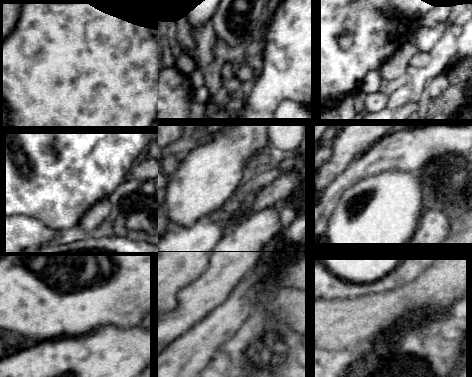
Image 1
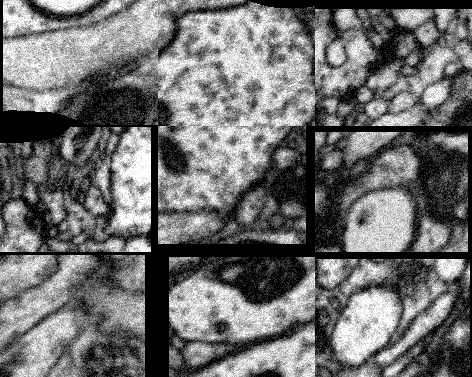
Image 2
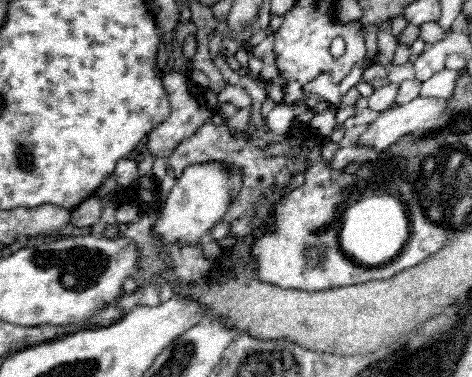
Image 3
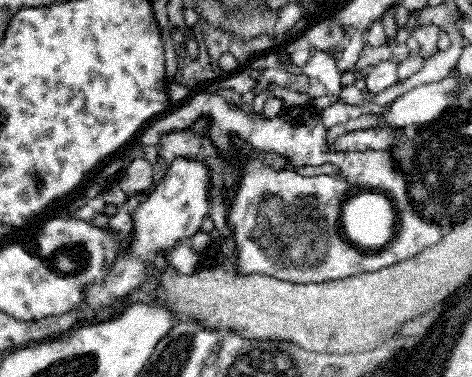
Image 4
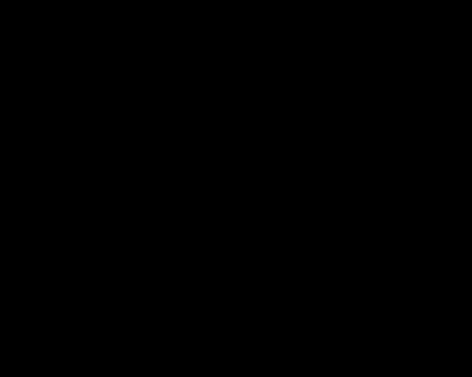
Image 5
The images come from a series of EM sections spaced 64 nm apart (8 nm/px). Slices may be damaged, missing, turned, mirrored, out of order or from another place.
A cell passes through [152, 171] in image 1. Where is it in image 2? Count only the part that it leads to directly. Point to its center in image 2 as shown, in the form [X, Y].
[284, 158]

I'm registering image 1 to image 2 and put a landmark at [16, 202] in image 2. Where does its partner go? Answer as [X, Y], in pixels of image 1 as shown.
[171, 68]

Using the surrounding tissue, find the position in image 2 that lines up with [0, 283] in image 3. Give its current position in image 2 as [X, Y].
[183, 302]

